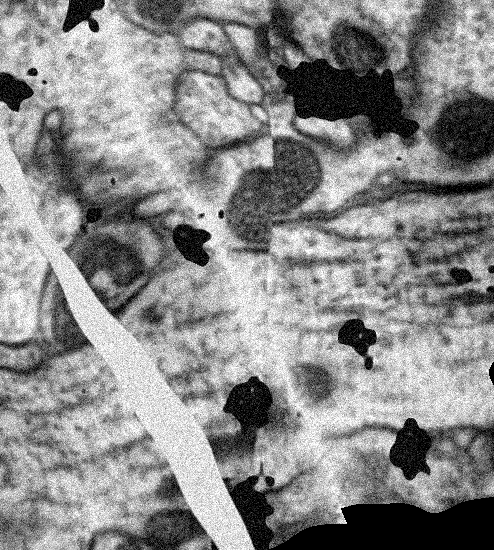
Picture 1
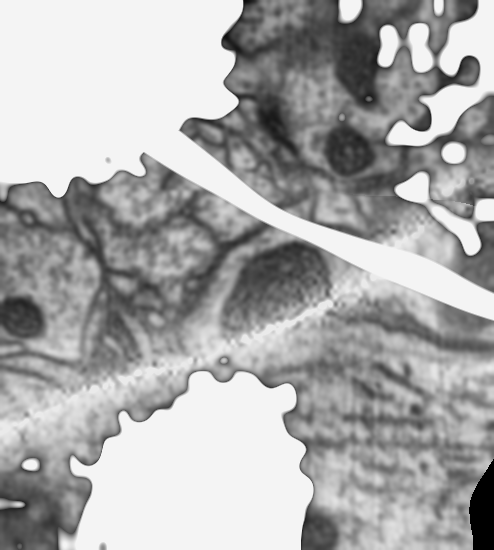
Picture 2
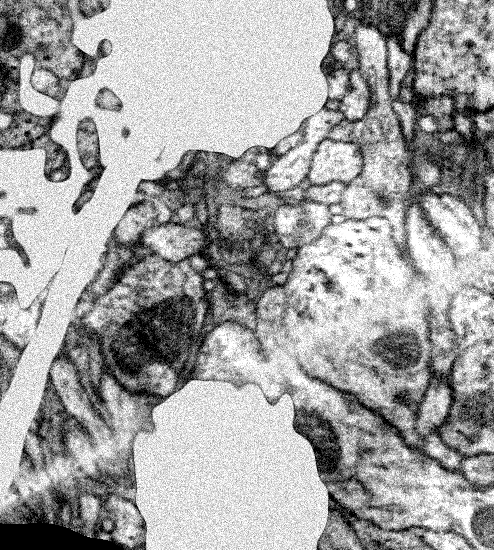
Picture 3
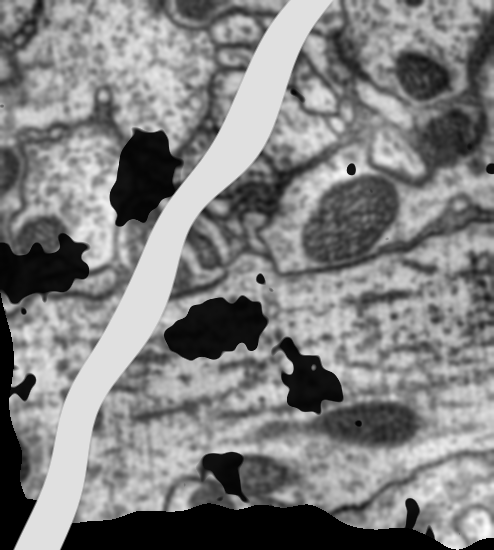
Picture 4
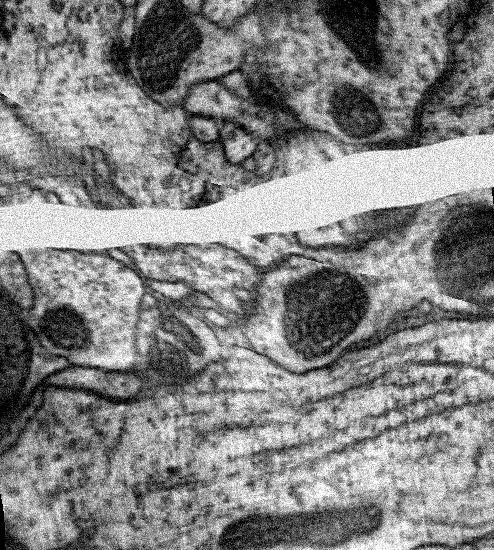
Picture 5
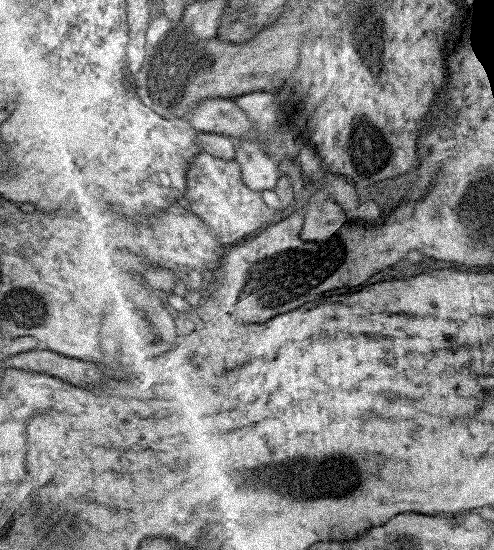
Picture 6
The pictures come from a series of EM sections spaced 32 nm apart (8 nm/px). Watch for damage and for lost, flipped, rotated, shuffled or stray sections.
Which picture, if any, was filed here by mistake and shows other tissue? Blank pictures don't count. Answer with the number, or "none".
3

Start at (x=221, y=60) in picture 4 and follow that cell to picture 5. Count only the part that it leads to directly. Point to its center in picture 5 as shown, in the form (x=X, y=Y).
(x=205, y=129)

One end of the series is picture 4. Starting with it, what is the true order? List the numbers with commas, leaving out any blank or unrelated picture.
4, 1, 6, 2, 5

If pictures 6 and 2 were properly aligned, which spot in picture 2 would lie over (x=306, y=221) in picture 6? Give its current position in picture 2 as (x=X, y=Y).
(x=317, y=207)

